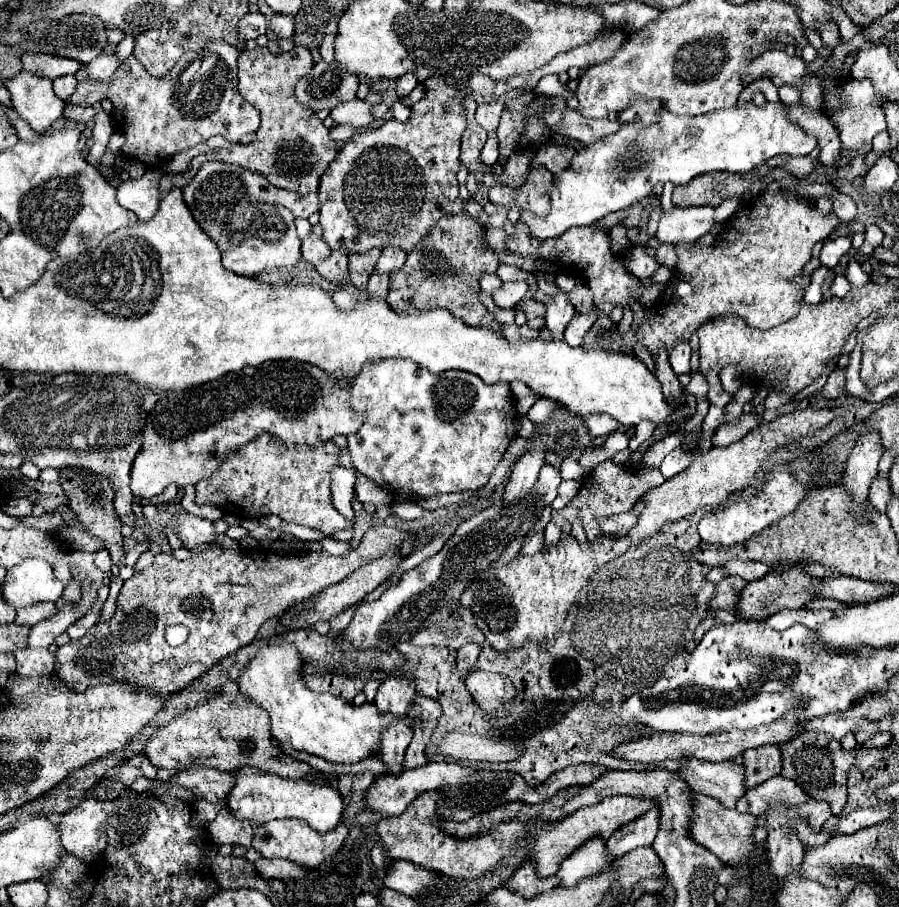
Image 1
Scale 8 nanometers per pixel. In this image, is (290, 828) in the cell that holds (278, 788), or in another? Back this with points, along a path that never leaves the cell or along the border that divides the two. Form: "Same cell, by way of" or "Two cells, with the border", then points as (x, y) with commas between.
Two cells, with the border (258, 826), (265, 825), (276, 819), (296, 818), (307, 821), (312, 829), (325, 833), (332, 831), (342, 822)

